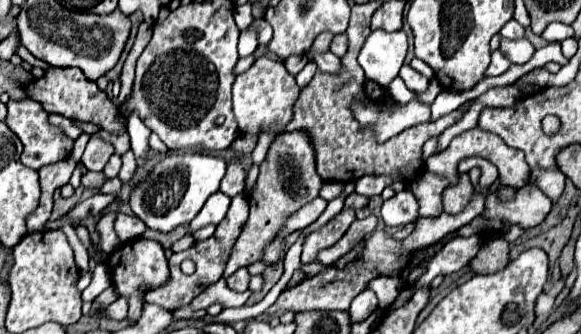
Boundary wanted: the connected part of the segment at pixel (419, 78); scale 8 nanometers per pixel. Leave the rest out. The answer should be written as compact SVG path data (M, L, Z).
M405 64L405 66L401 68L399 76L401 76L401 78L405 80L405 84L407 84L411 90L415 90L415 92L425 92L425 90L429 88L429 80L427 80L423 74L419 74L417 70L413 70L409 64Z

